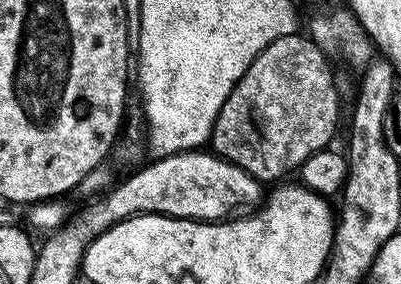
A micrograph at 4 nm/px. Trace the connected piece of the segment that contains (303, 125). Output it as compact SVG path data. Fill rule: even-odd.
M301 33L267 45L227 97L213 126L212 150L258 181L284 180L288 171L296 172L312 155L326 150L337 131L341 103L323 52Z

